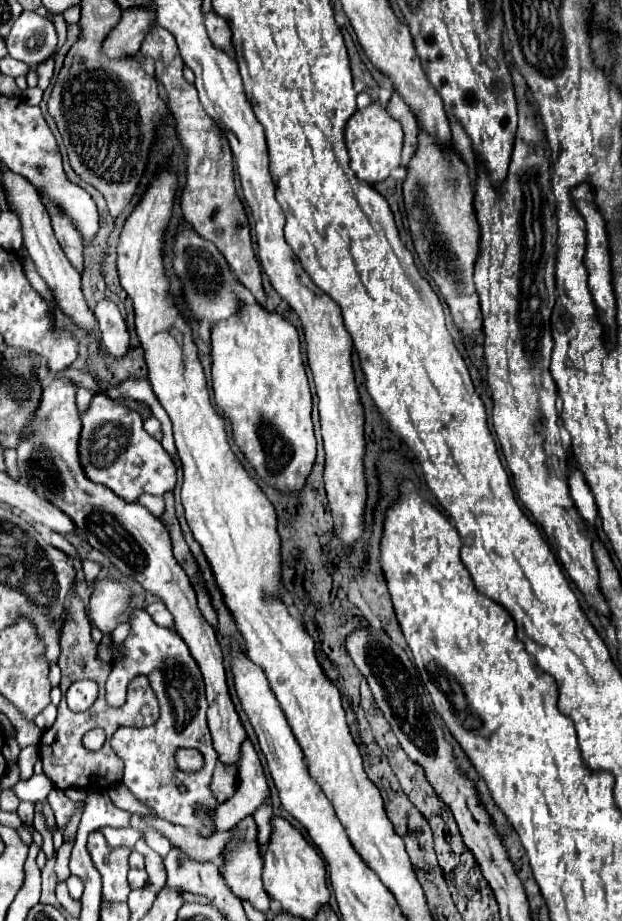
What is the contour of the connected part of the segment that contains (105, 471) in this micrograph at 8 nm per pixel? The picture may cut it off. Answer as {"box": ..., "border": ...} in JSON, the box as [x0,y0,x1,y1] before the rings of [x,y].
{"box":[79,394,175,502],"border":[[[97,394],[93,396],[89,410],[81,414],[81,422],[83,430],[79,454],[85,474],[93,482],[109,486],[127,502],[135,502],[143,492],[163,496],[163,492],[175,488],[175,462],[165,452],[161,442],[143,430],[143,420],[137,412],[109,400],[103,394]]]}

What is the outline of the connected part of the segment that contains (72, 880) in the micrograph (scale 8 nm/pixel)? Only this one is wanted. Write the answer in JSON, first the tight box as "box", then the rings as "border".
{"box":[66,875,84,900],"border":[[[70,875],[66,880],[66,884],[71,897],[75,900],[80,899],[84,890],[84,885],[81,879],[75,875]]]}

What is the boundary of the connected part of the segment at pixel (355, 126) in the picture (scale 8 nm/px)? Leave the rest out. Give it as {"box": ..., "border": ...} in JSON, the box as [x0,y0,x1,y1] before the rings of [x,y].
{"box":[345,102,403,182],"border":[[[373,102],[371,106],[357,110],[345,128],[345,140],[351,156],[351,170],[357,174],[357,178],[365,182],[379,182],[385,180],[391,170],[395,170],[401,164],[401,150],[403,150],[403,126],[387,114],[387,110]]]}

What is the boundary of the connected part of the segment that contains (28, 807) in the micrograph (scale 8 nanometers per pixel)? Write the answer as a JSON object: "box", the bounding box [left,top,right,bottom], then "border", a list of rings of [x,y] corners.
{"box":[17,802,35,824],"border":[[[21,802],[19,808],[17,808],[17,814],[19,814],[19,818],[21,818],[25,824],[33,824],[35,804],[33,804],[33,802]]]}

